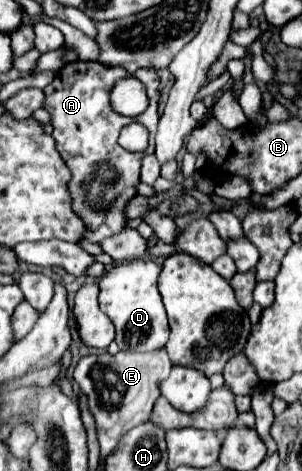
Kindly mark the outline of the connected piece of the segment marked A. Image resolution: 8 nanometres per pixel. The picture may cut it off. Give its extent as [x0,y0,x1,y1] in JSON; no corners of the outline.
[43,62,161,244]

